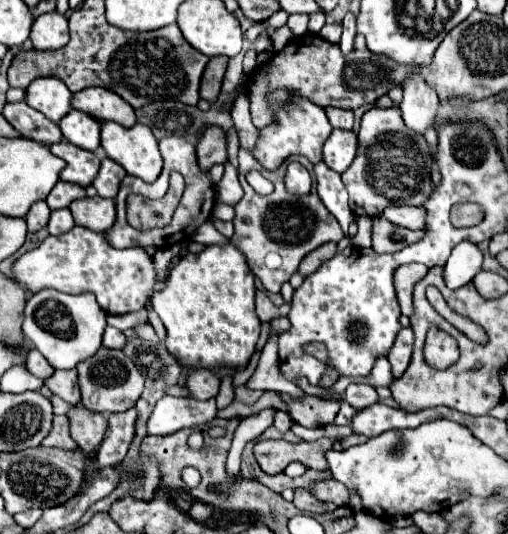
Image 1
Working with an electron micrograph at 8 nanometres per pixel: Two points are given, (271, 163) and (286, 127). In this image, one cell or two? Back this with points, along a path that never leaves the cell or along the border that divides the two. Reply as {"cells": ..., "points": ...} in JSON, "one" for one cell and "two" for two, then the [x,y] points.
{"cells":"one","points":[[270,142]]}

